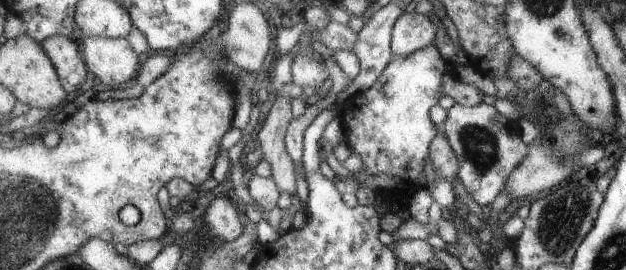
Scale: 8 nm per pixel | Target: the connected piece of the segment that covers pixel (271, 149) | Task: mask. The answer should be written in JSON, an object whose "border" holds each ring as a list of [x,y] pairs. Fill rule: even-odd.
{"border":[[[281,96],[273,104],[264,125],[257,130],[255,142],[262,146],[264,159],[271,164],[273,180],[283,193],[296,197],[297,169],[295,160],[289,155],[285,137],[293,121],[293,97]]]}

